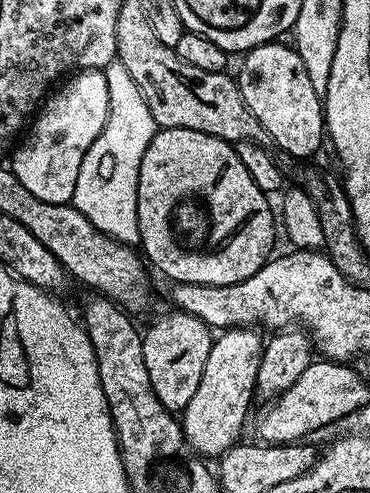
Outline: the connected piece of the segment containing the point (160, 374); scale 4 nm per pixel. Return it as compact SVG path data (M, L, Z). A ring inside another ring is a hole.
M183 312L174 314L158 321L149 332L143 333L143 337L146 374L150 374L150 386L158 402L176 414L186 407L190 398L194 398L194 390L198 390L198 382L202 382L202 370L206 370L206 358L214 340L208 326L196 316Z

